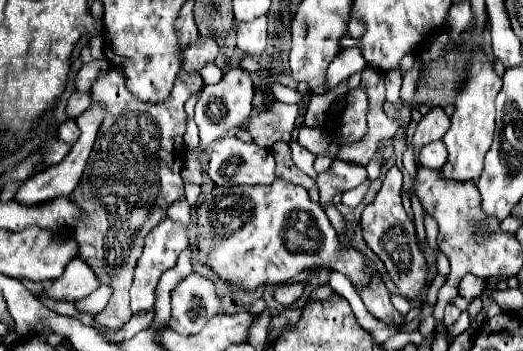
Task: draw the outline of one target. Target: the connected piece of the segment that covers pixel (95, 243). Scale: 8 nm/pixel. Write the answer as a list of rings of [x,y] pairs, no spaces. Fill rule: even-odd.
[[[118,68],[100,72],[92,86],[92,94],[106,102],[106,118],[98,130],[90,164],[86,164],[80,184],[70,198],[90,216],[88,226],[78,228],[74,234],[78,258],[90,264],[100,284],[108,284],[114,290],[108,306],[94,314],[96,328],[104,332],[118,332],[130,320],[130,284],[144,238],[166,216],[168,206],[182,196],[180,170],[186,162],[182,140],[186,132],[184,104],[202,88],[204,80],[198,72],[180,74],[166,102],[146,104],[130,94]]]

